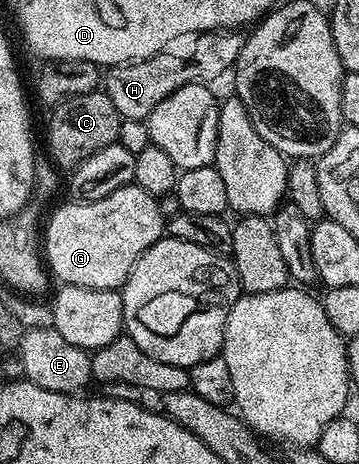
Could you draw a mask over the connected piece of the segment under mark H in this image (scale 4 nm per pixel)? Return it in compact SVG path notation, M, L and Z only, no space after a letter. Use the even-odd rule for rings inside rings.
M229 30L222 38L216 38L216 36L204 38L204 44L200 44L193 58L176 58L170 50L165 50L149 59L115 65L107 71L104 90L111 98L121 119L147 119L153 112L154 106L162 102L163 98L168 97L174 90L188 84L208 83L222 71L233 67L240 56L243 41L241 33Z

